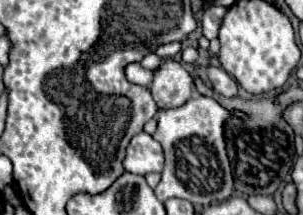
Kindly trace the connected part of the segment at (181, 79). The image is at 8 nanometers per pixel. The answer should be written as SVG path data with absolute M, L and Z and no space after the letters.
M161 60L159 68L153 74L151 94L159 110L183 106L193 92L193 78L189 72L175 60Z

